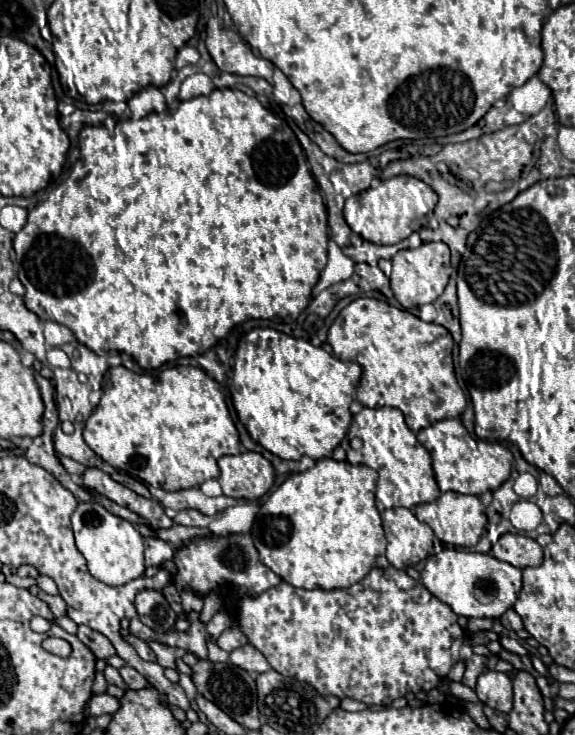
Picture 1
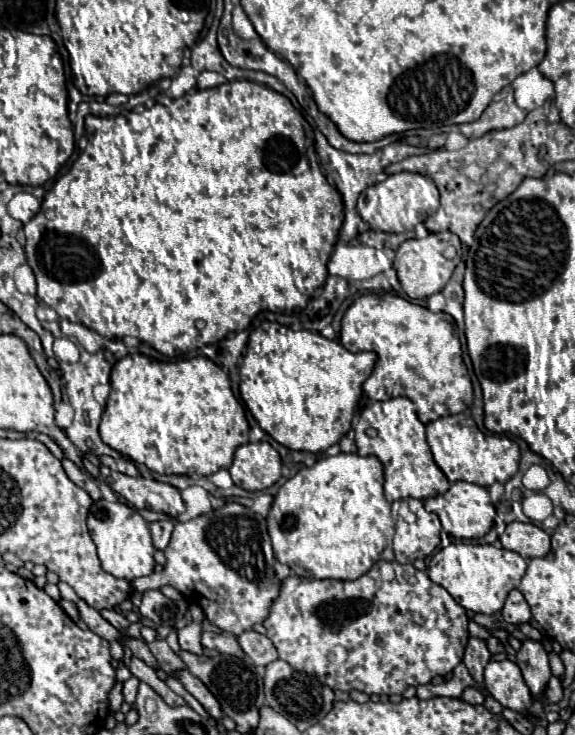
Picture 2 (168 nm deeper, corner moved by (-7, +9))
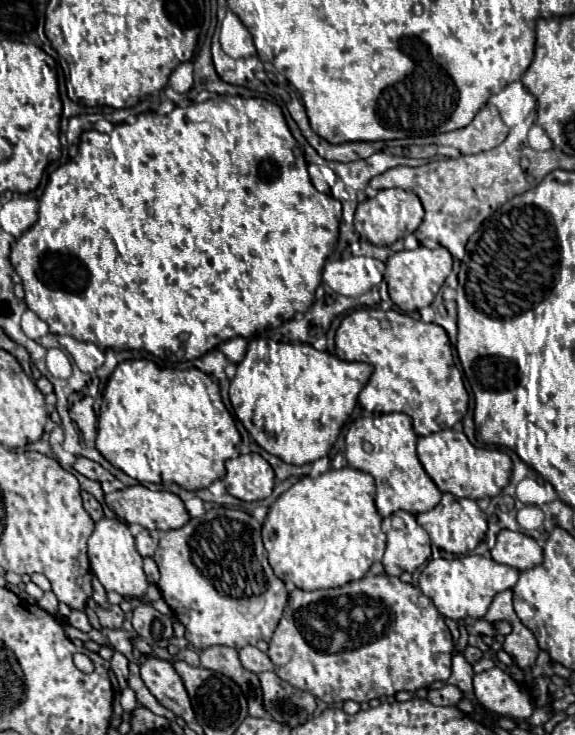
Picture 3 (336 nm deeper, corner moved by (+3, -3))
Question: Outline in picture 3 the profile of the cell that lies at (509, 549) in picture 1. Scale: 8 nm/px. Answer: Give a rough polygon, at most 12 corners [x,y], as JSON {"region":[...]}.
{"region":[[501,530],[491,556],[515,570],[543,560],[535,538]]}

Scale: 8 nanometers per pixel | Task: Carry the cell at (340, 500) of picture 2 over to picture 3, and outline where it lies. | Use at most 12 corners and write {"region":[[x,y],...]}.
{"region":[[305,476],[269,508],[275,576],[301,590],[363,578],[386,534],[373,476]]}

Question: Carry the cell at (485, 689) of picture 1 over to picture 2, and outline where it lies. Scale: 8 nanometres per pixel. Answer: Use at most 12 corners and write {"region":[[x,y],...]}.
{"region":[[491,660],[485,688],[505,708],[525,712],[531,692],[514,662]]}

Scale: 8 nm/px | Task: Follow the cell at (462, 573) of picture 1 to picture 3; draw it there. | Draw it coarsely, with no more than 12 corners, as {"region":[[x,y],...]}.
{"region":[[485,556],[429,560],[421,592],[451,620],[483,618],[517,570]]}

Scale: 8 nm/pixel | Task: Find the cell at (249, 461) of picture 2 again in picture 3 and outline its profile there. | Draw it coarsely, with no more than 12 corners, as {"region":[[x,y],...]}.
{"region":[[259,454],[225,462],[227,492],[263,500],[275,486],[273,468]]}

